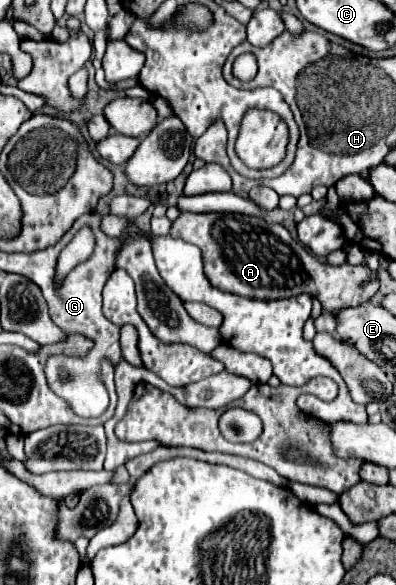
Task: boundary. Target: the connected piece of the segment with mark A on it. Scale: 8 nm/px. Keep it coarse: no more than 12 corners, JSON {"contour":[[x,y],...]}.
{"contour":[[184,212],[216,288],[324,310],[372,300],[378,272],[324,264],[284,226]]}

